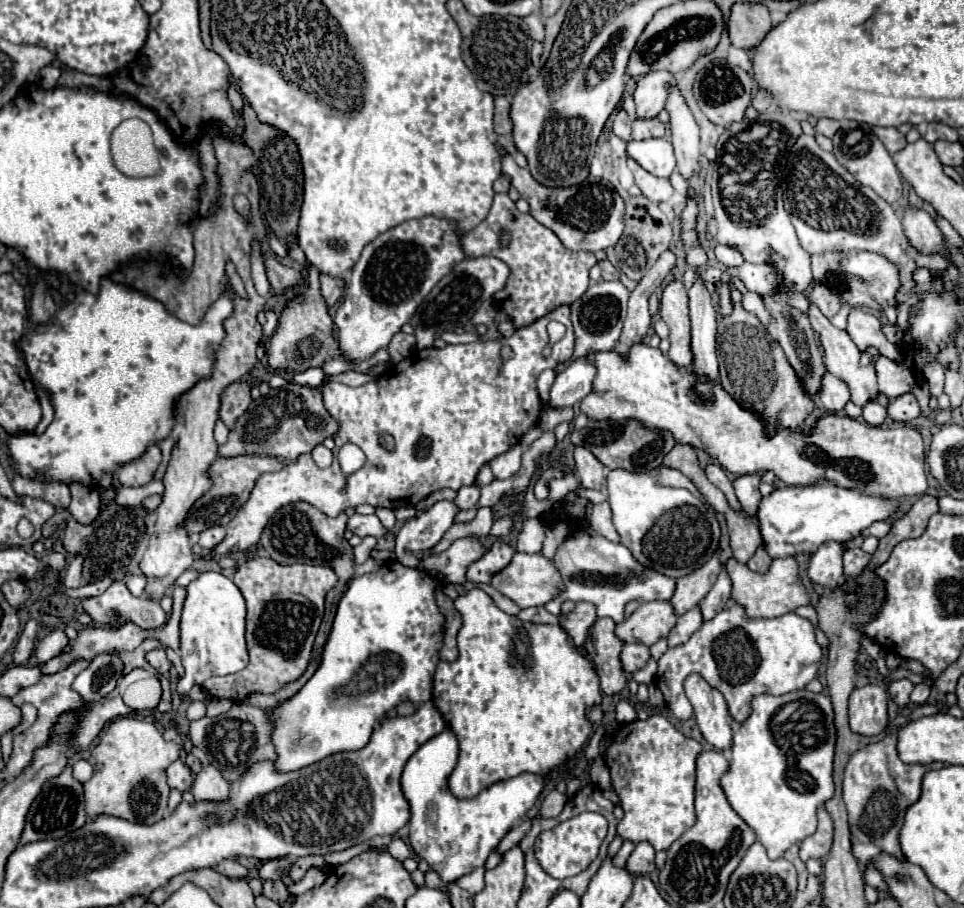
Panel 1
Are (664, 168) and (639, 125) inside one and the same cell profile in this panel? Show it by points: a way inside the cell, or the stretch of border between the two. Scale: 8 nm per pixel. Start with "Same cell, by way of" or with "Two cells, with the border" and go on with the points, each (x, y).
Two cells, with the border (631, 140), (643, 141), (646, 139), (662, 138), (667, 136)

